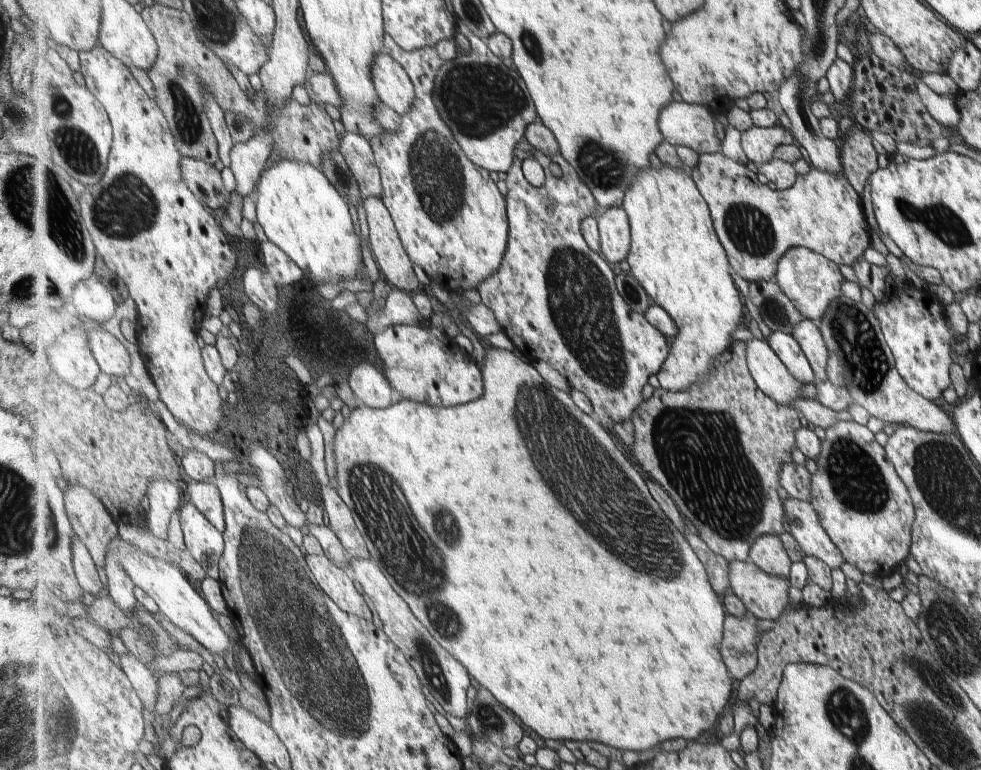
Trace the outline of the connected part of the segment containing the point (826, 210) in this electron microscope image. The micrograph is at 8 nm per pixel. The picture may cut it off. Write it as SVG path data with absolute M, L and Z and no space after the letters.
M721 151L701 153L691 175L710 206L732 268L748 282L775 281L777 266L791 248L807 247L851 267L870 246L861 195L844 174L835 176L811 167L808 174L797 174L795 186L773 190L757 181L751 165L739 164Z

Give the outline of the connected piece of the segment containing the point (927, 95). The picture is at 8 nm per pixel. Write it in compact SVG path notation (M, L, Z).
M923 81L915 84L915 91L925 105L929 116L942 126L945 130L954 130L959 122L959 110L955 98L948 98L947 95L937 95Z

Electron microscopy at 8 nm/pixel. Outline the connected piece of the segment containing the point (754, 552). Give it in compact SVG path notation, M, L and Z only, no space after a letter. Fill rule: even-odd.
M765 535L751 547L749 559L761 570L781 578L789 578L791 558L787 556L779 535Z

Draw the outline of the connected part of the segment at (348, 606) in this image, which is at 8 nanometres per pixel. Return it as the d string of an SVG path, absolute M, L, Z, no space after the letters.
M311 553L307 555L307 564L321 588L341 610L361 618L375 619L369 599L355 588L355 582L346 569L338 568L327 556Z

